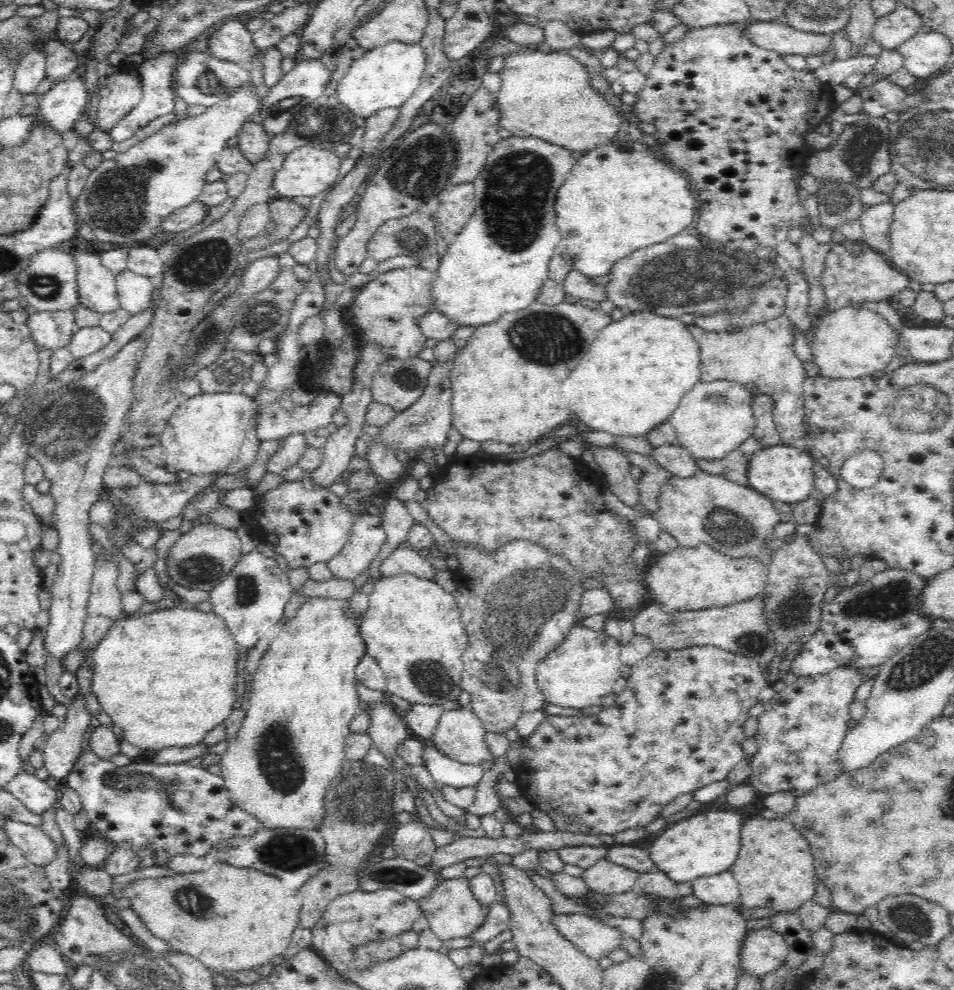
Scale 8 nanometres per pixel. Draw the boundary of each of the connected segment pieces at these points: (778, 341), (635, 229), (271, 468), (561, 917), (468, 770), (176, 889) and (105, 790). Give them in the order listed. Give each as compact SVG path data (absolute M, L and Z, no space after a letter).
M784 314L766 320L762 324L752 324L750 328L744 328L736 332L708 332L696 326L687 325L690 334L697 339L701 356L701 380L710 382L713 380L731 380L742 383L753 395L768 394L774 399L773 420L778 434L784 444L792 443L792 440L802 438L804 429L804 405L803 382L808 378L807 372L802 367L802 361L796 357L793 350L794 329L796 326L788 320Z
M616 138L609 144L577 156L576 160L578 164L570 172L566 184L558 190L555 203L558 214L555 222L561 236L557 250L569 260L573 269L590 279L609 276L614 264L631 252L690 229L694 214L699 210L696 192L684 174L664 162L660 154L644 141Z
M292 433L281 439L280 448L267 462L267 472L280 474L282 470L298 464L309 447L304 433Z
M553 913L552 923L587 957L600 960L616 948L623 948L624 936L616 926L609 926L596 917L584 914Z
M429 742L424 746L423 763L435 782L454 787L477 786L485 774L479 765L451 760Z
M223 862L212 865L210 870L204 872L177 873L173 877L159 877L157 879L143 878L131 881L127 885L120 886L123 889L122 896L131 900L132 911L136 912L142 922L148 927L148 930L156 936L157 939L165 940L173 950L188 953L190 956L197 958L213 972L242 972L243 970L254 970L279 960L282 952L288 948L290 944L292 932L299 926L299 914L304 904L304 898L301 898L298 890L290 890L277 876L270 876L265 872L260 872L255 868L238 868L230 866Z
M82 752L78 763L63 781L74 792L80 795L83 808L95 832L108 840L109 850L116 850L120 842L131 842L131 849L140 852L142 848L150 848L155 852L164 850L167 858L174 854L191 854L192 856L204 856L218 843L230 840L234 836L254 836L258 832L261 822L231 800L225 780L218 774L210 774L202 767L192 766L188 762L184 764L155 764L142 760L133 762L127 766L117 766L109 760L99 758L97 754Z

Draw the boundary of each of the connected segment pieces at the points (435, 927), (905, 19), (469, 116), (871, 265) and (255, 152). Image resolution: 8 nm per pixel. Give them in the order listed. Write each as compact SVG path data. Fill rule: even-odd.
M464 876L442 880L434 888L434 892L430 892L430 896L418 902L421 913L428 919L430 930L443 941L468 937L481 926L489 911L480 905L478 898L471 891L469 880Z
M898 5L894 12L878 18L872 38L884 49L897 49L906 40L916 36L922 25L922 17L917 11Z
M483 84L480 85L470 98L470 102L454 119L450 133L457 146L457 166L451 173L449 186L474 182L486 167L488 156L494 151L495 145L503 140L498 133L500 113L496 105L496 96L496 92L490 91Z
M841 242L832 244L822 274L822 286L824 287L825 303L816 313L815 320L838 308L858 307L862 308L866 302L882 302L898 295L900 291L910 286L910 278L898 271L888 260L887 256L878 253L868 246L863 246L859 255L850 252Z
M256 118L246 122L237 137L239 139L239 150L250 161L252 167L267 158L269 146L277 140L276 136L266 133L264 127Z

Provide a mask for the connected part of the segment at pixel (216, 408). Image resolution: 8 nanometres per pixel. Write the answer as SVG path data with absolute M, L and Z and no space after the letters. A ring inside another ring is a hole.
M216 392L187 398L186 404L174 412L161 435L164 467L169 471L210 474L230 466L244 444L246 430L256 413L254 398L245 393Z

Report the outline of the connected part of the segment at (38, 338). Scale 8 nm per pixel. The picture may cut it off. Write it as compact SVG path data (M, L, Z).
M73 310L37 311L29 314L25 323L30 327L35 343L54 353L60 348L68 348L72 336L79 330Z

